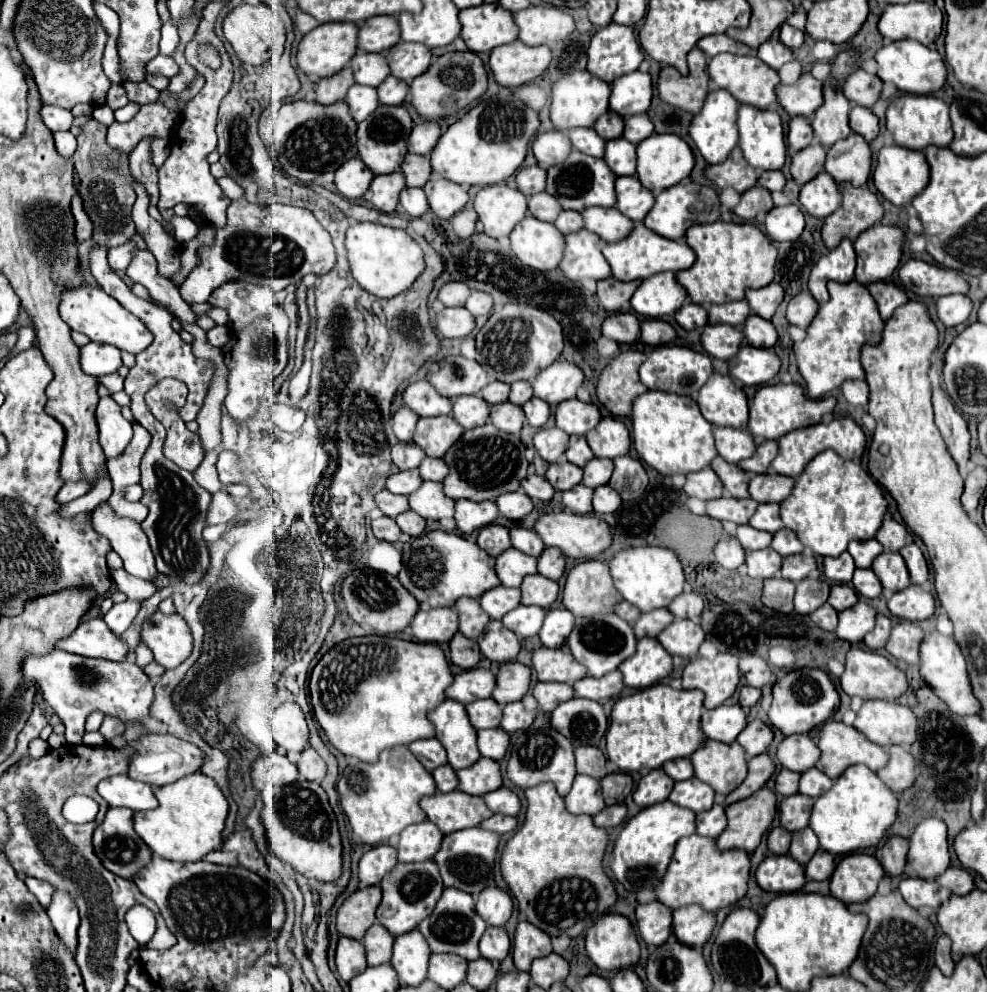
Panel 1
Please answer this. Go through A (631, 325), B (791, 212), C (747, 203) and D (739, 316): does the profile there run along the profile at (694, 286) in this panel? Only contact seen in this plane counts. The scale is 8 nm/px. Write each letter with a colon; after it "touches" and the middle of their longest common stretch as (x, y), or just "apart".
A: apart
B: touches (767, 235)
C: touches (746, 221)
D: touches (726, 302)

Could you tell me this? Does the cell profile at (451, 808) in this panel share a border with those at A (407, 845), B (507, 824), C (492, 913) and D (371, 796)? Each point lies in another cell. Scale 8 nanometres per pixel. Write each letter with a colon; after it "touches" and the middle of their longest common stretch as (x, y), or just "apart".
A: touches (436, 826)
B: touches (485, 818)
C: apart
D: touches (420, 805)

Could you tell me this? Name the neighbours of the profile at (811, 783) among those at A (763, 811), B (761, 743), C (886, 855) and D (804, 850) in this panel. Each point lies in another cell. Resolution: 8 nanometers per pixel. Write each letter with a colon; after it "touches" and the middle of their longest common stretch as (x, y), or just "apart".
A: apart
B: apart
C: apart
D: apart

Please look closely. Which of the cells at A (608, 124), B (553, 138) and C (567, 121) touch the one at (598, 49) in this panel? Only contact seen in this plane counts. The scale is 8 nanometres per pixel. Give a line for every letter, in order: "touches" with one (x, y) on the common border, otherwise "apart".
A: apart
B: apart
C: touches (597, 76)

